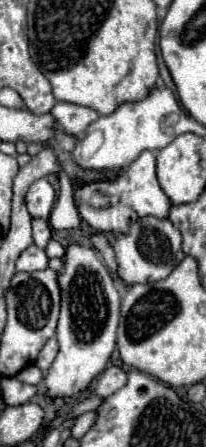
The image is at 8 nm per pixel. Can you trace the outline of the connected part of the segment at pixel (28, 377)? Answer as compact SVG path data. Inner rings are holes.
M32 364L32 366L26 366L22 372L18 372L16 378L26 384L38 384L42 380L42 372Z

